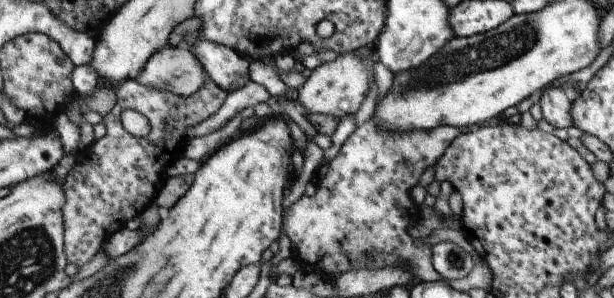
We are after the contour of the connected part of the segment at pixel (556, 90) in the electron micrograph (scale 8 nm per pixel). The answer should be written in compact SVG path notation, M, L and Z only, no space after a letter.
M549 86L538 98L542 118L555 129L566 129L572 125L569 115L572 96L563 86Z

